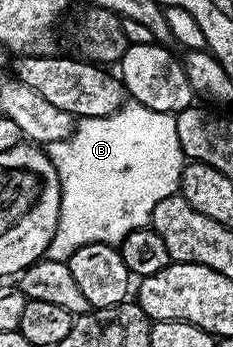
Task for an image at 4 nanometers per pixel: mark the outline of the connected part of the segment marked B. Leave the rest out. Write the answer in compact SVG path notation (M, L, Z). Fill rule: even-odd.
M133 99L127 100L112 115L107 117L83 117L75 124L73 131L64 139L54 141L48 146L50 163L58 176L58 226L56 231L50 235L50 246L44 250L45 256L51 261L69 262L70 256L80 247L88 247L88 243L104 243L118 247L126 236L131 235L137 229L147 228L152 222L152 211L156 211L156 203L160 199L168 199L179 192L182 183L182 166L184 164L184 154L180 147L180 135L176 135L176 116L173 113L164 111L152 111L152 107L144 107L140 102ZM142 117L142 129L150 133L150 149L142 153L142 157L137 153L138 149L138 120Z

